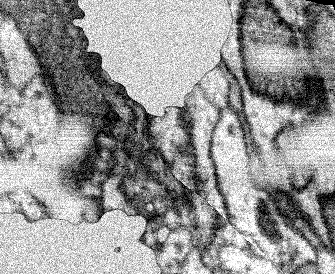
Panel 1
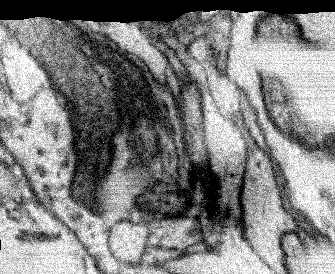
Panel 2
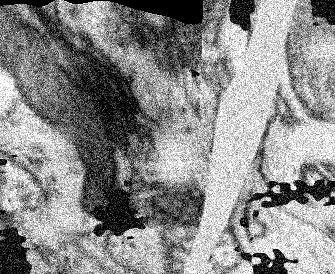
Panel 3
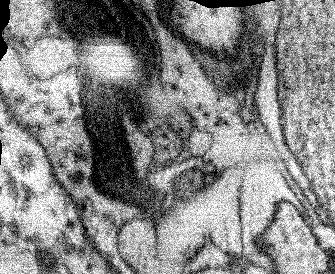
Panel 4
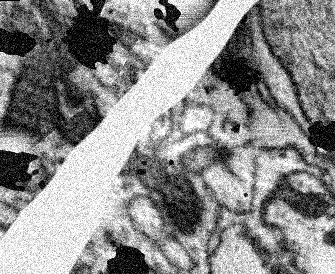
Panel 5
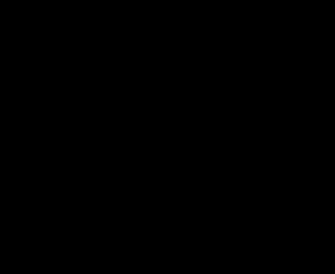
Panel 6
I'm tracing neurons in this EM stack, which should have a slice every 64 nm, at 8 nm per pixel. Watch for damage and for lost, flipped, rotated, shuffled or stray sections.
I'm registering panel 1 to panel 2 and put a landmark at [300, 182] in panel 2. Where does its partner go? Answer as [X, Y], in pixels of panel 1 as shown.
[273, 147]

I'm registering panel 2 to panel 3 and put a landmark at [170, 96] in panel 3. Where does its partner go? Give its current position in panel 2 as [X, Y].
[191, 87]

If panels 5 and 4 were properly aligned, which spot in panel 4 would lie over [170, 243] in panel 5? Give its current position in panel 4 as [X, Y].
[149, 267]

